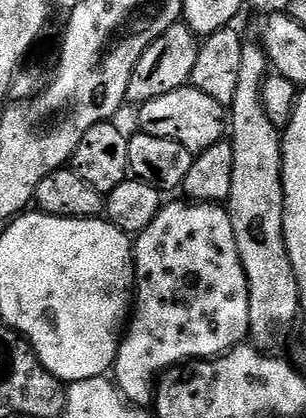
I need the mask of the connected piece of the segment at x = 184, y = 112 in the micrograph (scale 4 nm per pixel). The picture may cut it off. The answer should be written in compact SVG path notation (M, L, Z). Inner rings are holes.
M191 85L174 89L174 93L162 93L162 97L154 97L154 101L141 103L137 111L140 111L136 115L139 134L178 141L178 145L186 145L186 149L194 153L210 149L210 145L221 142L226 135L225 104L214 101L214 97L206 97L206 93Z

